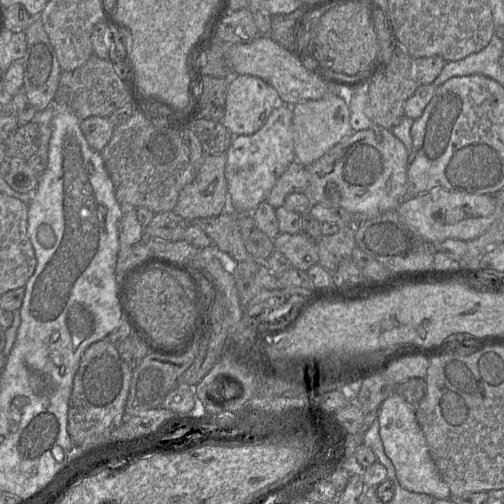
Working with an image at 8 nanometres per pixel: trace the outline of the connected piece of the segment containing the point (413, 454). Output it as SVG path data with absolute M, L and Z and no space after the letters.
M394 392L381 404L377 420L385 453L395 467L401 486L410 492L427 494L434 499L449 499L452 495L450 488L430 456L415 409Z

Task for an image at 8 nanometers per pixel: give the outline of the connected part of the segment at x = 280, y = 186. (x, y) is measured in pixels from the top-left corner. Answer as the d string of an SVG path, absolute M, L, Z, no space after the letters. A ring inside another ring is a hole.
M293 161L279 177L270 191L266 202L277 209L284 205L285 198L294 192L307 193L308 176L306 168L298 161Z

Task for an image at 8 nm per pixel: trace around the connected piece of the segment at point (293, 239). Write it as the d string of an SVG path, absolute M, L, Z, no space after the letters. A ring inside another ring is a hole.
M279 233L273 241L275 250L281 252L293 268L307 271L319 263L316 242L303 233Z

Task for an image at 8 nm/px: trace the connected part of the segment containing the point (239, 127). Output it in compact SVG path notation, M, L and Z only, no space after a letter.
M234 75L229 80L225 112L219 122L233 136L252 135L281 103L276 89L261 78Z

